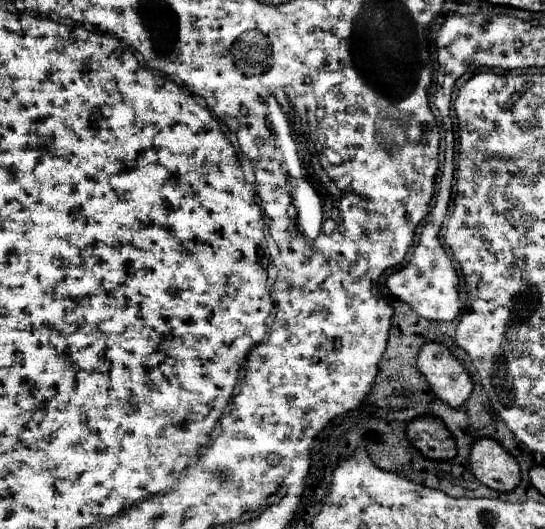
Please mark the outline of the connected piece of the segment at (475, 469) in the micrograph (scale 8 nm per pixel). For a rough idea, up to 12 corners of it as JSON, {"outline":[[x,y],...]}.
{"outline":[[494,439],[472,443],[470,469],[480,483],[512,491],[518,461]]}

